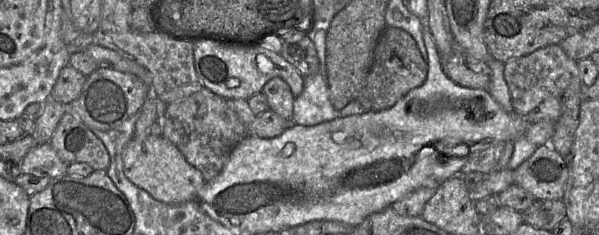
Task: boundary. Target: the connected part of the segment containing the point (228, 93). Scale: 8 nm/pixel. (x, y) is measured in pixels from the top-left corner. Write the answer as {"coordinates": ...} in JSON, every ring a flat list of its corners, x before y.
{"coordinates":[[202,40,194,43,194,66,202,86,225,99,248,100,256,93,260,93,273,77,281,77,289,85,294,98,302,93,304,77,280,53,264,46,226,46]]}

